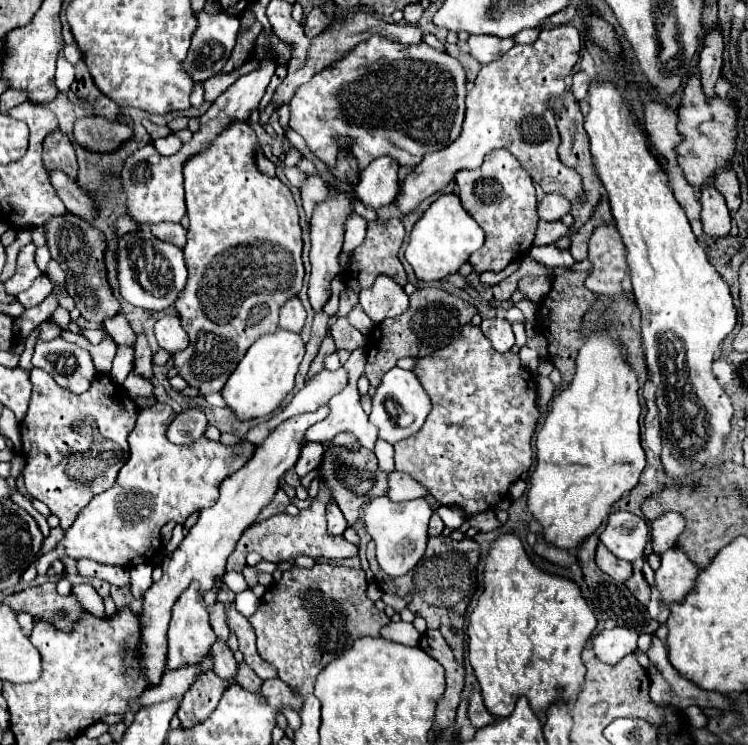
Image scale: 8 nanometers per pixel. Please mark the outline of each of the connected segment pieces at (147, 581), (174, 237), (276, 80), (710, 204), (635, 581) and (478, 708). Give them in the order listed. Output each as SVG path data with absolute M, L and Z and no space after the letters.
M141 563L141 565L137 565L137 567L133 567L131 569L131 593L133 593L133 597L143 597L145 595L145 591L151 587L151 571L153 571L153 567L151 567L151 563Z
M157 223L157 225L151 225L151 233L157 239L161 239L165 243L171 243L171 245L175 245L179 249L183 249L183 245L185 245L185 233L187 231L179 223Z
M282 65L278 66L275 71L275 77L271 79L271 83L269 83L269 87L267 87L267 91L265 91L265 95L263 95L263 99L261 99L261 103L259 103L259 107L257 107L257 111L261 113L267 105L269 105L269 101L271 101L271 97L273 97L273 93L275 93L275 89L277 89L277 85L283 81L283 79L287 75L287 66Z
M705 187L701 197L701 221L703 221L703 233L709 237L725 237L731 229L731 213L723 201L723 197L717 193L715 187Z
M635 565L633 575L631 575L631 579L627 579L627 581L625 581L625 585L633 591L633 595L635 595L643 605L647 605L647 603L649 603L651 587L649 587L649 583L645 581L643 571L641 571L641 567L639 567L639 565Z
M475 691L471 695L471 699L469 699L469 713L467 715L469 715L469 721L471 721L471 725L475 729L481 729L481 727L485 727L485 725L489 725L489 723L495 721L495 717L485 709L479 691Z

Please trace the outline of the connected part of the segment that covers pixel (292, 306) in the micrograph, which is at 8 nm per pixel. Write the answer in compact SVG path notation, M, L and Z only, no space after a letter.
M293 297L291 301L287 301L279 313L279 327L285 331L293 331L293 333L301 333L303 325L305 325L305 309L301 305L301 301L297 297Z

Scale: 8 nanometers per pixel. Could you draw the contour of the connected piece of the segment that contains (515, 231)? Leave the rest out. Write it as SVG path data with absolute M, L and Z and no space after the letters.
M505 149L491 151L483 165L477 169L461 169L455 175L455 181L459 185L459 199L465 207L465 211L479 223L479 227L485 231L485 243L479 251L471 253L467 263L475 269L475 273L485 271L501 271L511 261L521 259L529 253L537 229L537 199L535 199L535 187L529 177L529 173L511 157L511 153L505 153Z

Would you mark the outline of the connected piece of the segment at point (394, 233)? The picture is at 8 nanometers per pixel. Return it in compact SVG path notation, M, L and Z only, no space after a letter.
M387 219L387 221L383 221L383 223L369 223L369 225L367 225L365 241L351 253L349 269L343 273L343 283L345 283L345 287L349 287L353 293L359 293L359 291L371 287L373 281L375 281L379 275L395 277L395 281L403 287L403 285L407 283L407 273L405 273L403 265L401 265L399 259L397 259L399 247L401 247L401 243L403 243L403 235L405 235L405 229L403 229L403 223L401 223L399 219Z

